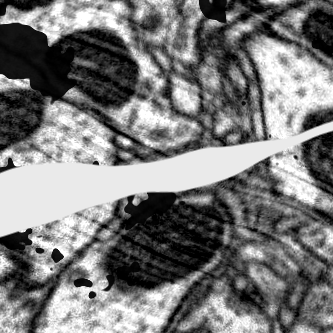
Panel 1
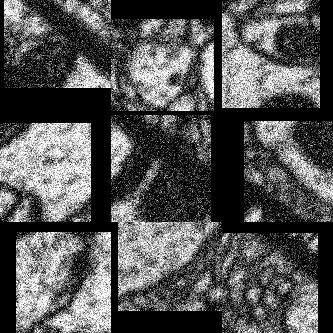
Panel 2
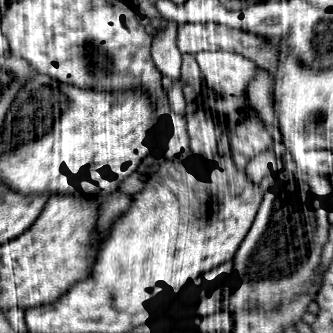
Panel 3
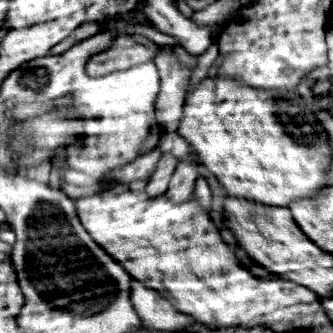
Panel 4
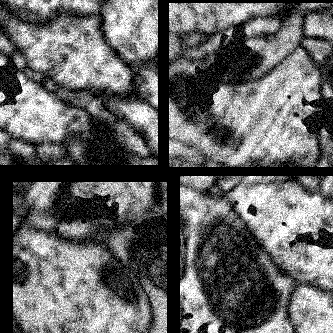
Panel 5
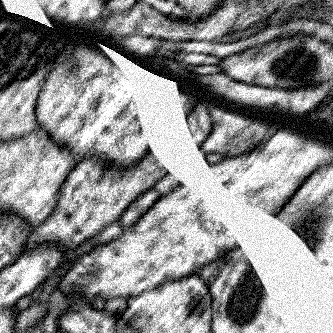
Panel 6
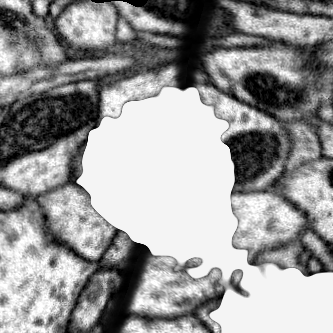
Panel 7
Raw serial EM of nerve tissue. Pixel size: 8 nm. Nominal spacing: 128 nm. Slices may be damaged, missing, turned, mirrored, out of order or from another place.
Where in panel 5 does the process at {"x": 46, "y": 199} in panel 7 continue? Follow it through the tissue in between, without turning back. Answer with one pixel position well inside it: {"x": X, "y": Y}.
{"x": 137, "y": 19}

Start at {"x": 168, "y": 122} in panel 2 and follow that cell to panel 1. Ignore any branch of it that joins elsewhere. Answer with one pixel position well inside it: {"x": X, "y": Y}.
{"x": 185, "y": 96}

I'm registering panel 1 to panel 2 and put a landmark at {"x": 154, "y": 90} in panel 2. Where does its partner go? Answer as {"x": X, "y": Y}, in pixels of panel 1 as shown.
{"x": 184, "y": 36}

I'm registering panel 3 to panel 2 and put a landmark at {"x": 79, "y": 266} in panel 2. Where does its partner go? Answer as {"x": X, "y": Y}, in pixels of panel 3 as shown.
{"x": 62, "y": 271}

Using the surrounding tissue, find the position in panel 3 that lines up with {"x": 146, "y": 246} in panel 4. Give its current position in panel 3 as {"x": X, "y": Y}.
{"x": 211, "y": 236}

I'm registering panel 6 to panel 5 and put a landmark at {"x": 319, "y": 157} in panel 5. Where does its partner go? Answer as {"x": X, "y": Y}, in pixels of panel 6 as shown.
{"x": 204, "y": 143}

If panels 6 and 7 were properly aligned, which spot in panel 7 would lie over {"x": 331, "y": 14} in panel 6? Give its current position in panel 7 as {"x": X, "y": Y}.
{"x": 281, "y": 39}

